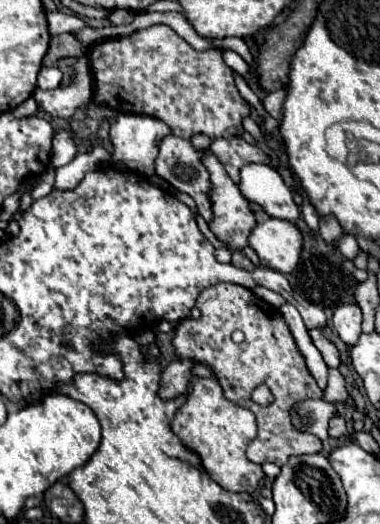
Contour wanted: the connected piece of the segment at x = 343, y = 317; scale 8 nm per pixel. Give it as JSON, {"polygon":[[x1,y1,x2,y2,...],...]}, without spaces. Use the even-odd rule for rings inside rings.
{"polygon":[[342,305,334,311,332,325,338,333,338,337,348,345,354,347,358,337,360,337,360,323,362,323,362,311,358,305]]}

